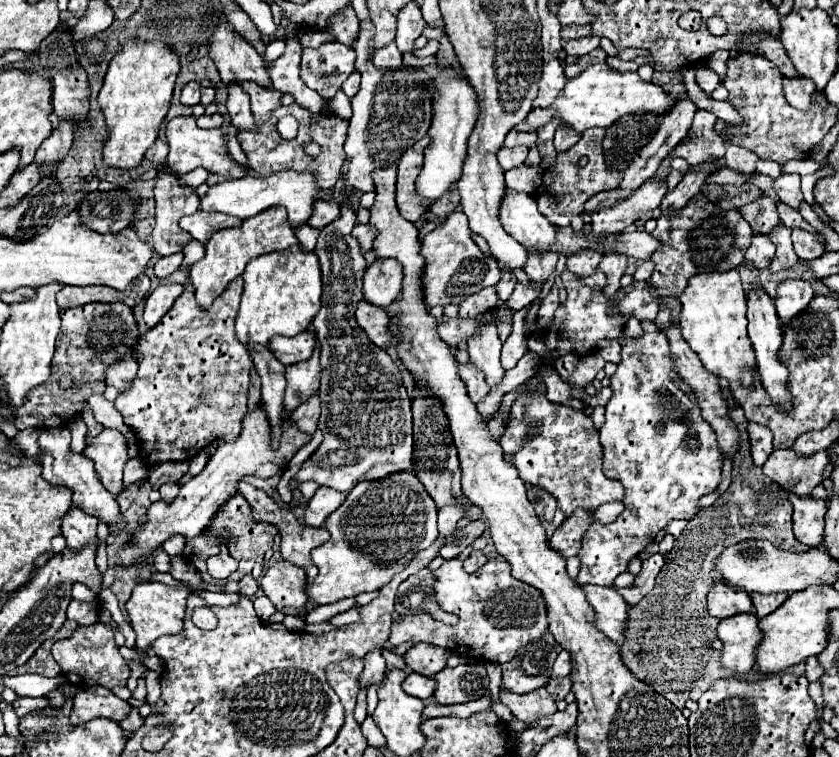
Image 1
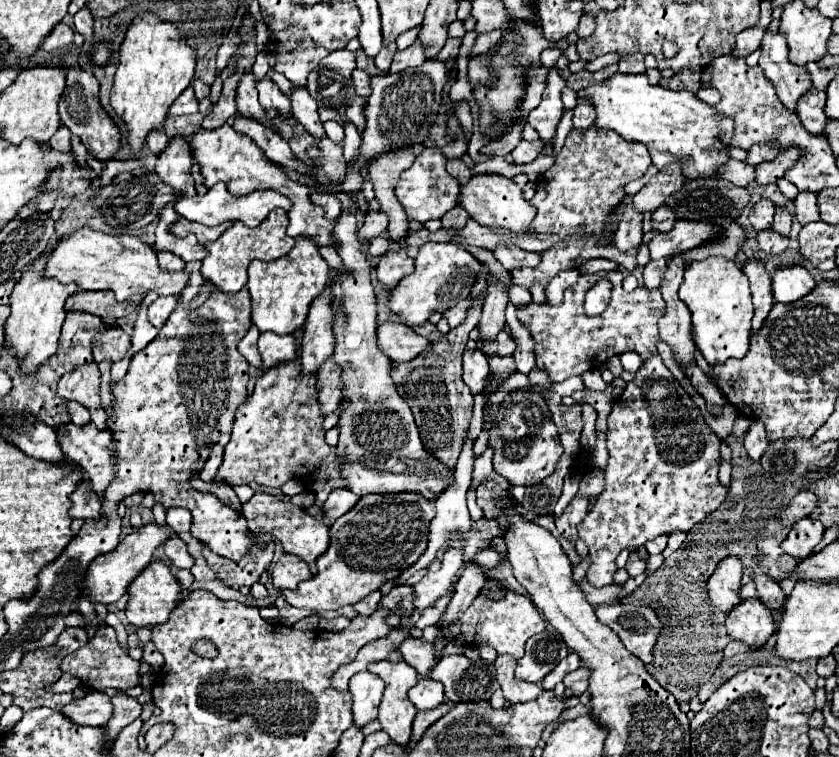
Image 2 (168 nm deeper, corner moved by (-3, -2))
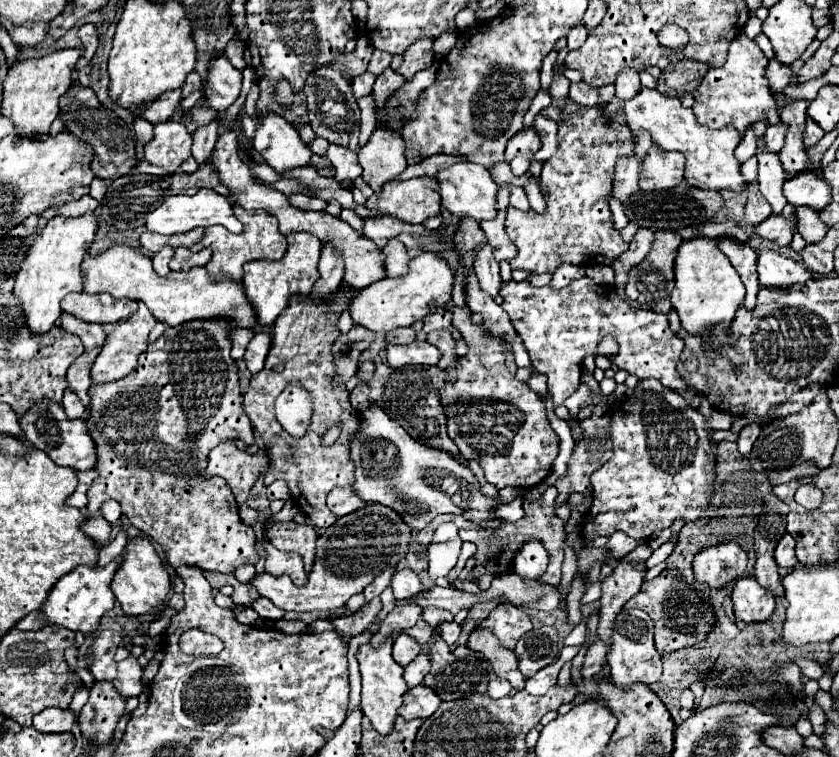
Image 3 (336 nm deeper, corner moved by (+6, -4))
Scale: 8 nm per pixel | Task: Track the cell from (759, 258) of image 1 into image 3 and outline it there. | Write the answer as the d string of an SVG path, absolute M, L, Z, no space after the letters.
M771 214L765 222L755 226L755 230L765 240L771 240L771 242L775 242L779 246L789 246L791 240L793 240L795 224L797 224L795 216L785 218L783 214Z

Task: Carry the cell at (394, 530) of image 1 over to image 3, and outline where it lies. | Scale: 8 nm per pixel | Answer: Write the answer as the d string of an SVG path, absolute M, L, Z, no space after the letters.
M367 504L365 508L339 518L331 530L325 530L323 536L319 536L315 566L305 586L297 588L289 576L273 576L267 572L257 574L251 580L251 586L281 610L333 610L345 606L347 600L369 586L381 570L395 566L407 554L411 538L413 532L399 514L381 504Z

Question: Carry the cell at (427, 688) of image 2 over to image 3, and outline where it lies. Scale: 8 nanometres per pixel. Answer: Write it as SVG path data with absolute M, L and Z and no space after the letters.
M415 686L409 688L403 694L403 706L399 708L399 716L403 716L405 720L413 720L413 718L429 718L441 704L441 698L427 686Z

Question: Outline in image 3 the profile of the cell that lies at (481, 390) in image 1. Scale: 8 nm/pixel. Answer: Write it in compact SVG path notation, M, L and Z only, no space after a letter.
M443 328L443 330L435 330L435 332L429 332L427 334L427 342L437 346L441 352L443 352L443 358L439 362L441 368L449 368L451 362L455 364L457 356L455 356L455 340L451 336L451 330Z

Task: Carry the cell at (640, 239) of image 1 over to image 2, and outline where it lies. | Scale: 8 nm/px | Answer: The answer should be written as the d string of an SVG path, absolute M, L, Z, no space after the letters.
M678 220L670 232L658 234L654 240L648 242L650 260L670 258L676 252L696 248L696 246L704 244L706 240L712 240L712 236L716 236L716 234L718 234L718 230L708 226L706 222Z

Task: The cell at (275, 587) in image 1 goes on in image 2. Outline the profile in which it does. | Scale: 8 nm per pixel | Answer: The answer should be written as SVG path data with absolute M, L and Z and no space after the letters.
M284 554L274 564L274 570L270 576L272 576L272 586L276 590L296 590L298 582L312 578L308 564L294 554Z

